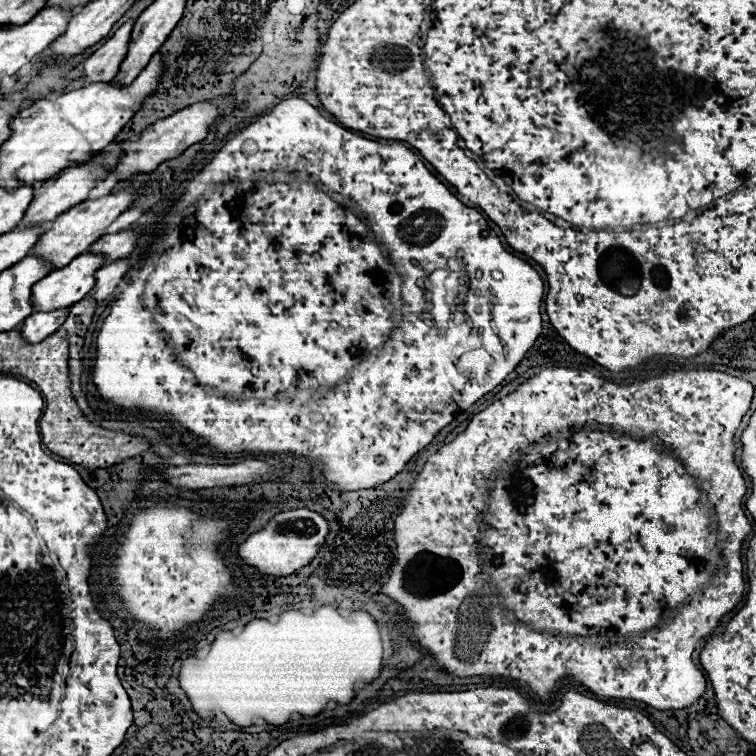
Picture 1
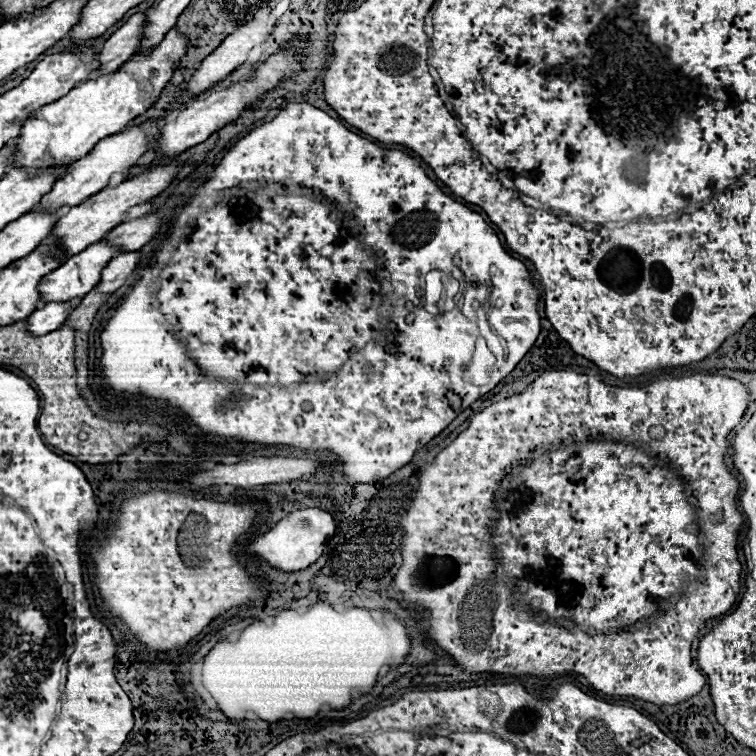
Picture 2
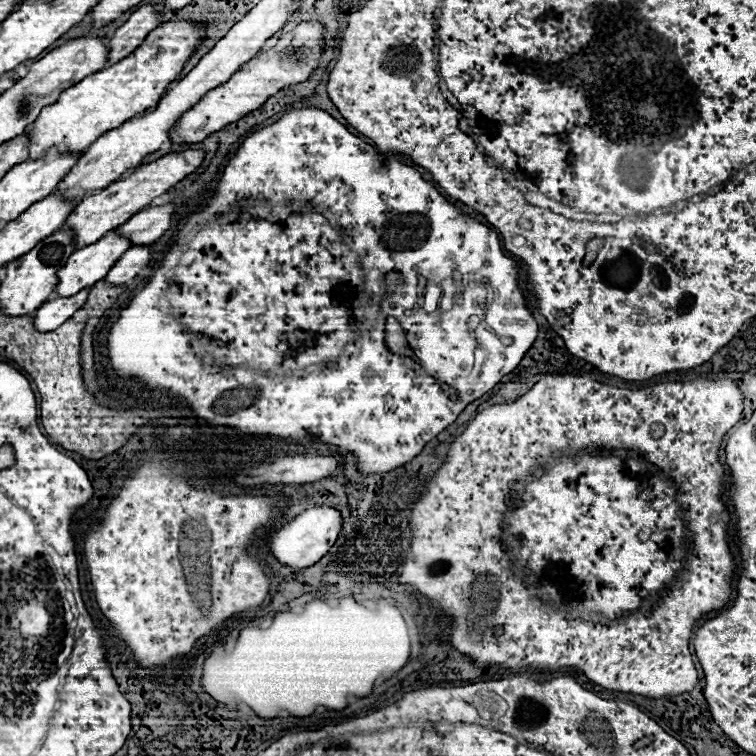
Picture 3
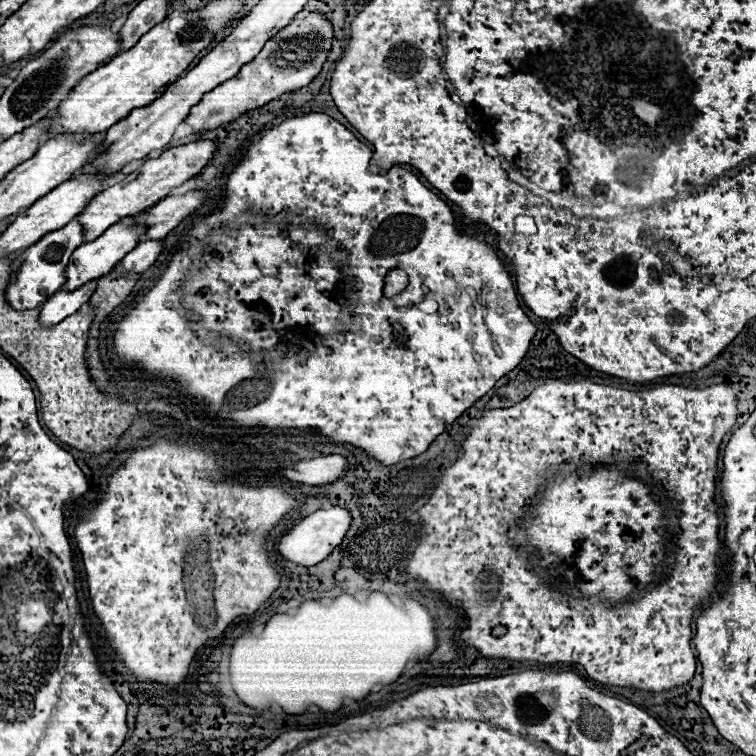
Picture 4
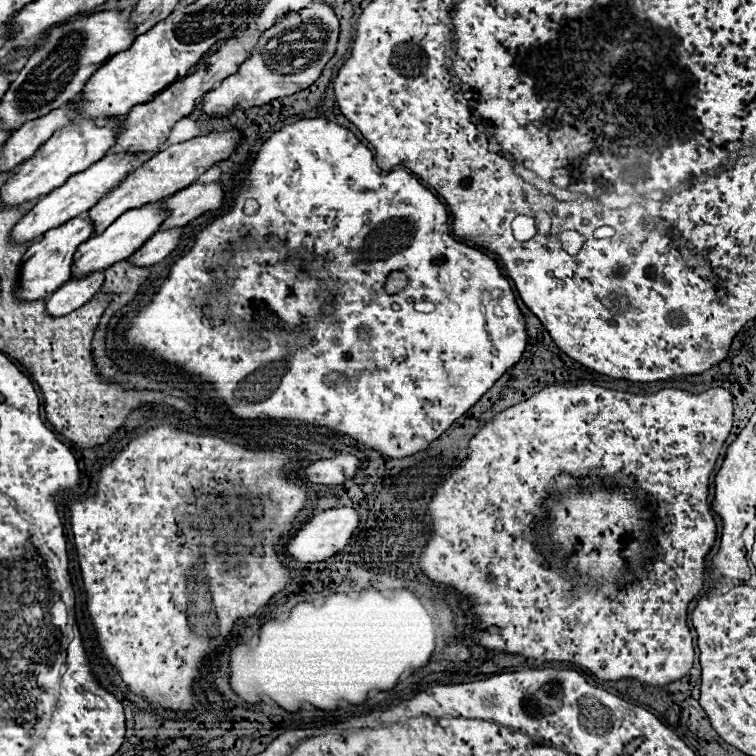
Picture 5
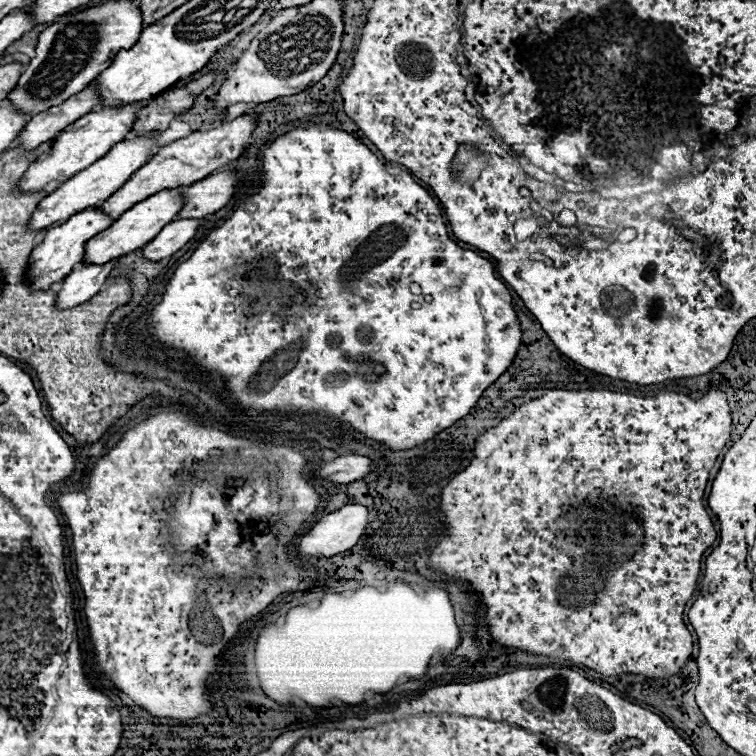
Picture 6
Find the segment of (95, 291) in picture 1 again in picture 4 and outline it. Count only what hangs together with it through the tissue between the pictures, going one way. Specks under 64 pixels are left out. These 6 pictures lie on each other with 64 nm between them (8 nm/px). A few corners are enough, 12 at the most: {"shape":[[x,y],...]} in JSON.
{"shape":[[164,240],[140,242],[118,264],[124,272],[148,270]]}

